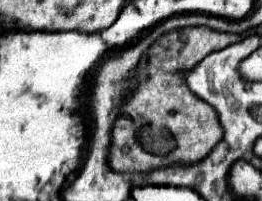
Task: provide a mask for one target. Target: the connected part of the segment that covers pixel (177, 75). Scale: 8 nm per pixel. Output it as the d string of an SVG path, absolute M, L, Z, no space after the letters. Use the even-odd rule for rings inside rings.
M183 28L161 36L149 48L147 76L137 80L139 86L129 98L129 104L137 102L137 106L123 106L123 112L127 112L127 116L133 120L133 134L143 126L155 126L169 132L175 148L167 154L151 154L139 142L123 142L123 146L111 148L109 164L115 172L151 172L171 164L195 164L215 148L217 140L223 140L223 128L219 124L215 108L211 108L205 100L201 100L187 88L183 74L195 68L195 64L199 64L213 50L221 50L225 46L229 46L229 34L215 32L211 28ZM139 104L145 104L141 112L129 110L141 108Z

